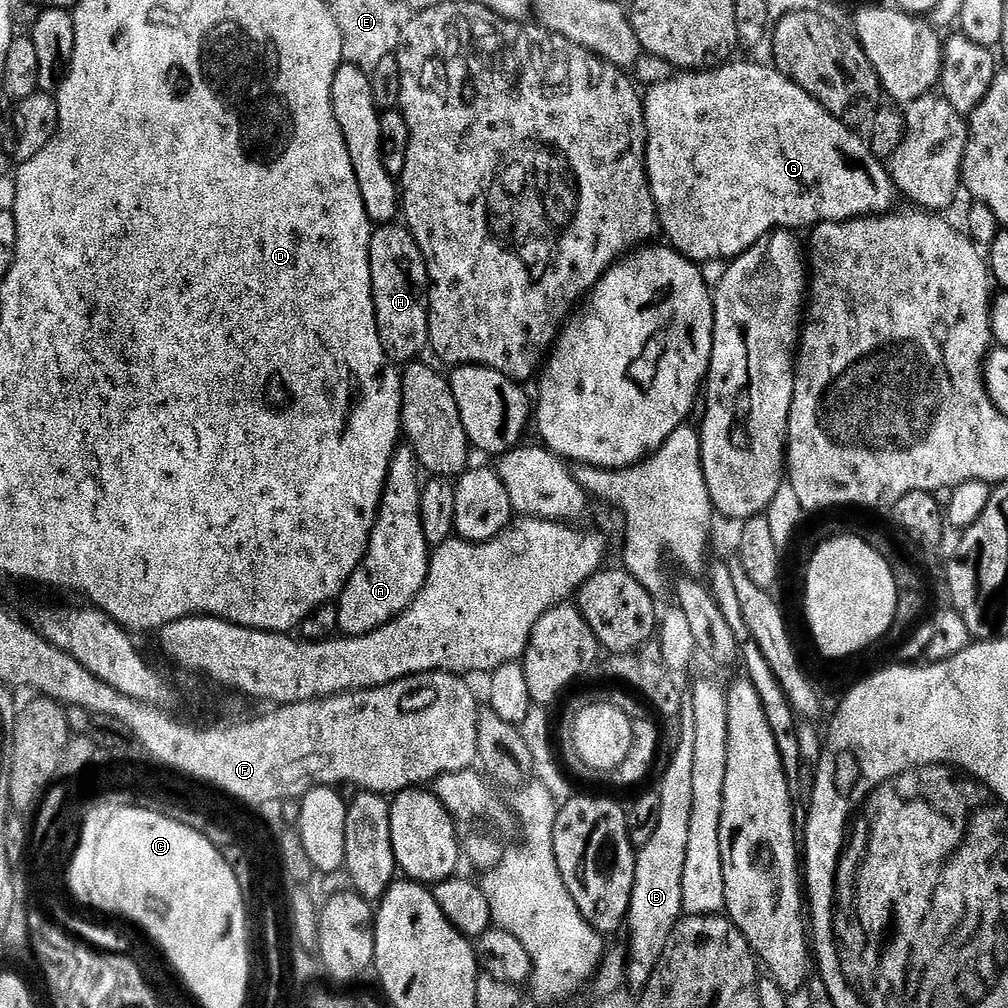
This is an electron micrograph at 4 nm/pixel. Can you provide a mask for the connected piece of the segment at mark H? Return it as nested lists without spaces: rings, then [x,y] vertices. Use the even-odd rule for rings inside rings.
[[[397,218],[373,227],[370,240],[372,258],[372,298],[376,302],[376,325],[389,357],[407,361],[426,344],[428,323],[428,278],[424,255],[412,228]]]

